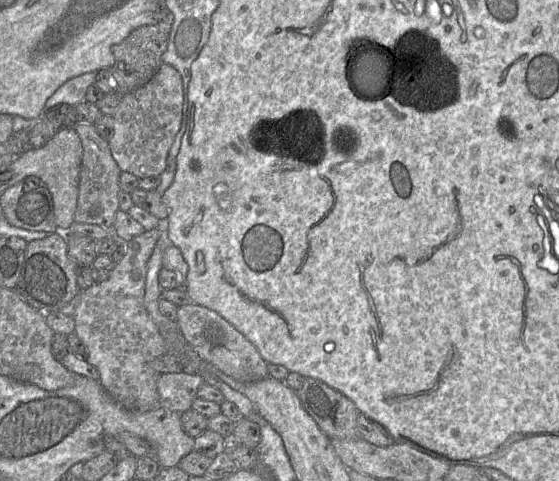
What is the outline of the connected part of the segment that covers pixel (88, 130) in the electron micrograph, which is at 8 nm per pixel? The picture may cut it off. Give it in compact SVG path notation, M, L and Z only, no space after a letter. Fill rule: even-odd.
M90 123L73 126L81 140L83 155L79 174L79 194L74 219L78 223L112 228L115 214L119 210L119 178L121 170L112 156L109 143L103 139Z

